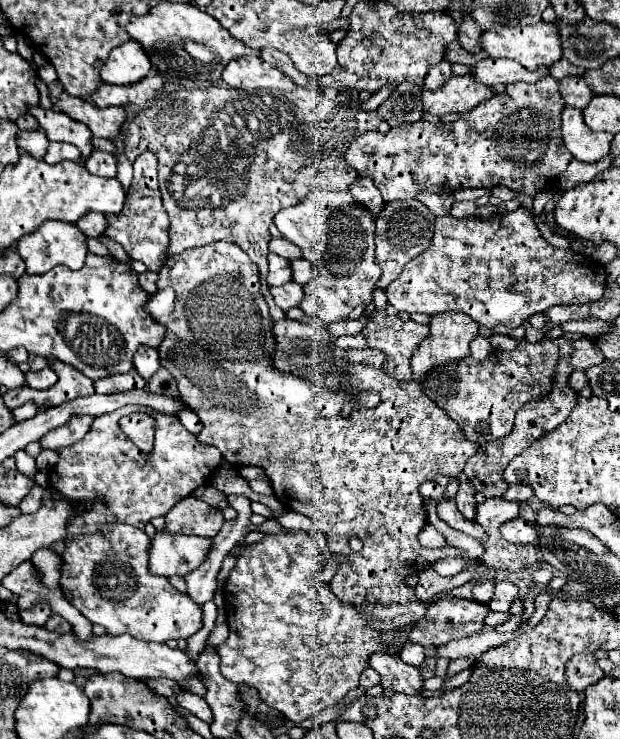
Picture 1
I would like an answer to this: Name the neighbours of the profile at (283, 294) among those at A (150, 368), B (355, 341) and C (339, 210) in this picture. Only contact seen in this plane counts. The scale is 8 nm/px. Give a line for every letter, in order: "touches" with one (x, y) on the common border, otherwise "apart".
A: apart
B: apart
C: touches (303, 295)

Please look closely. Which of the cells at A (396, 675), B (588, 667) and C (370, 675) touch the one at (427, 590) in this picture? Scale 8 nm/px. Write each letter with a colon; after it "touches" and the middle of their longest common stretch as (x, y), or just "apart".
A: apart
B: apart
C: apart

